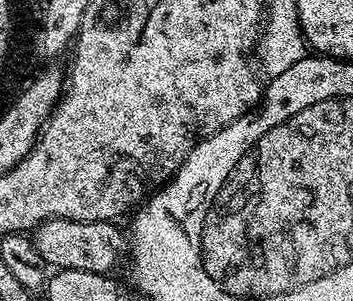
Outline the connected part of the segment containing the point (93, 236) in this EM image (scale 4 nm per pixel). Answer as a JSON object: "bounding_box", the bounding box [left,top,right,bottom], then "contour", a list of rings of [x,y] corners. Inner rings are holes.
{"bounding_box":[33,219,125,275],"contour":[[[47,219],[34,228],[33,240],[41,257],[48,265],[65,271],[88,271],[98,275],[114,272],[119,254],[125,251],[125,235],[115,228],[114,222],[86,223],[68,219]]]}

